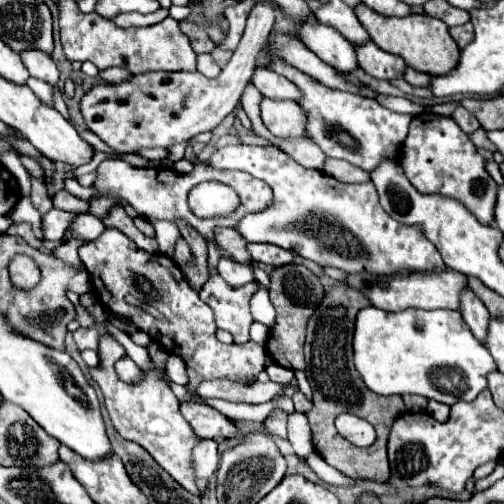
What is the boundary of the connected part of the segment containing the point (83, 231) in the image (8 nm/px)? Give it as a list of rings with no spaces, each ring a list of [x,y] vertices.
[[[84,213],[74,223],[74,229],[72,229],[70,237],[86,237],[87,240],[92,241],[100,236],[104,229],[106,227],[104,227],[102,221],[98,221],[98,217],[90,217],[88,213]]]

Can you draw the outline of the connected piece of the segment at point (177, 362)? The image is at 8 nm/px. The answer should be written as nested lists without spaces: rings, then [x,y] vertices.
[[[170,355],[166,361],[166,371],[174,383],[186,385],[186,367],[184,367],[184,361],[180,357]]]

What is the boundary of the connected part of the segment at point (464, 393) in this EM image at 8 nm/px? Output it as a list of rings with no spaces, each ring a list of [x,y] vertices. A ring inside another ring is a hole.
[[[366,307],[356,317],[354,331],[354,365],[366,387],[378,395],[406,395],[416,393],[426,399],[436,399],[446,405],[456,401],[474,401],[480,391],[488,387],[488,373],[496,371],[496,363],[484,343],[474,339],[468,325],[458,311],[416,311],[406,309],[402,313],[386,313],[376,307]]]

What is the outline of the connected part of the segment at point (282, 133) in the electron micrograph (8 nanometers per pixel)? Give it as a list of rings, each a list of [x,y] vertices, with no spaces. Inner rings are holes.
[[[264,97],[260,103],[262,121],[274,137],[310,139],[306,129],[306,113],[294,101],[274,101]]]

